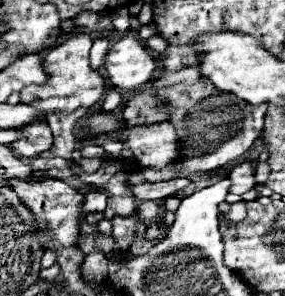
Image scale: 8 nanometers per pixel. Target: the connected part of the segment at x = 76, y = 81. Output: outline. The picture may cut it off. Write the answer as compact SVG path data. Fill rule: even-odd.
M75 33L75 35L69 35L61 45L55 45L51 47L49 51L43 53L43 65L45 65L45 71L49 73L49 81L45 85L33 85L33 87L25 87L21 91L21 101L31 105L35 101L43 101L43 99L49 99L49 97L69 97L69 95L75 95L79 97L79 117L87 113L87 109L91 105L95 105L103 91L105 91L105 77L99 69L91 69L91 63L89 63L89 51L91 51L91 35L87 33Z

